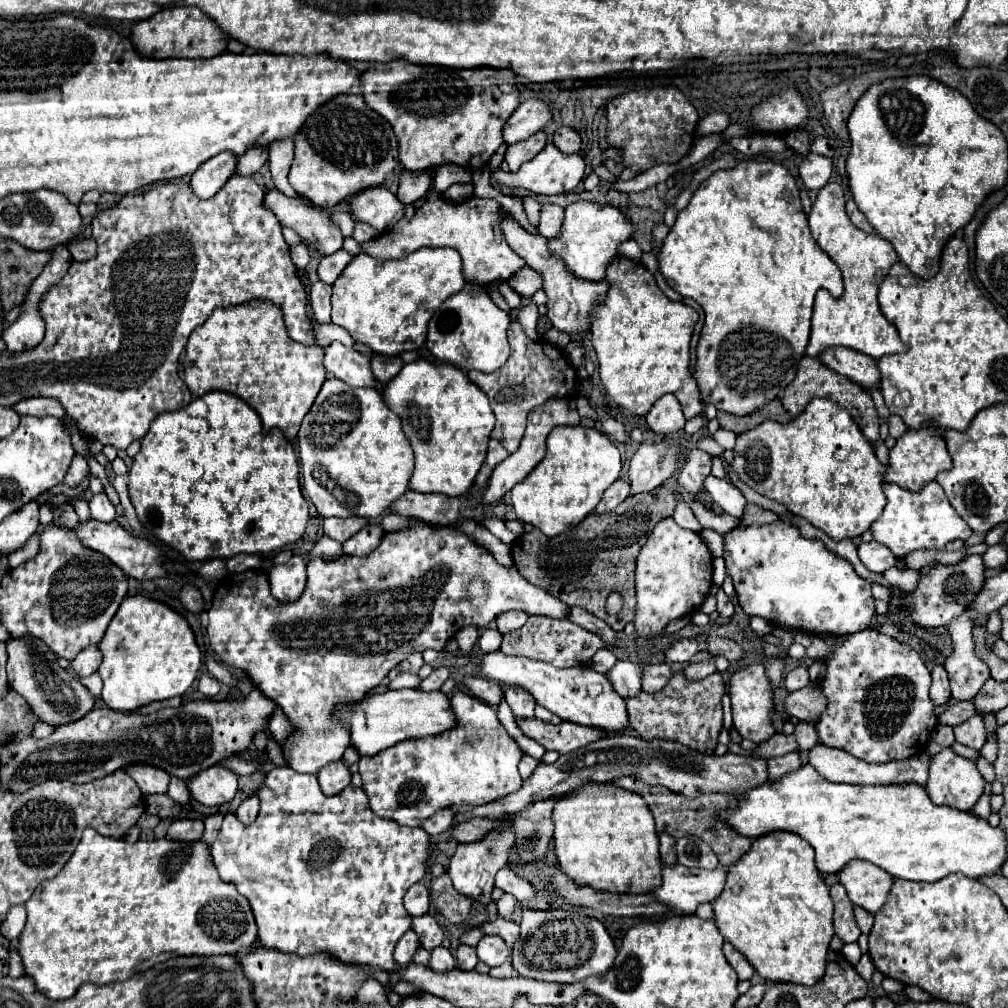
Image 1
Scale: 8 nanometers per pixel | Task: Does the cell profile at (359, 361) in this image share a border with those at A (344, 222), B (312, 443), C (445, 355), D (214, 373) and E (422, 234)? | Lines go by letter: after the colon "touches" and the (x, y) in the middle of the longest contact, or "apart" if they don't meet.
A: apart
B: touches (356, 386)
C: apart
D: touches (322, 359)
E: apart

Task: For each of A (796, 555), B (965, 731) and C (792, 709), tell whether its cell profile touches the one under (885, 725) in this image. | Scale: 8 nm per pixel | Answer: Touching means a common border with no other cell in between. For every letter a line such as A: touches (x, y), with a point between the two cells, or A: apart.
A: touches (859, 631)
B: apart
C: touches (822, 698)

